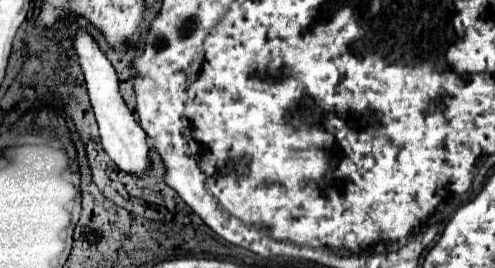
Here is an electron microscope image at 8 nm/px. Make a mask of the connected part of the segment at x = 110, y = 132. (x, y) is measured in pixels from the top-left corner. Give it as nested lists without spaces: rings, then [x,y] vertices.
[[[80,30],[78,36],[74,38],[74,46],[76,46],[82,72],[86,76],[88,94],[90,94],[90,102],[92,102],[92,108],[94,108],[94,114],[100,126],[100,138],[102,138],[104,150],[118,164],[120,170],[130,172],[130,174],[144,174],[148,168],[148,138],[144,130],[140,128],[140,124],[136,122],[136,118],[132,116],[132,112],[126,108],[118,92],[116,70],[112,68],[110,60],[100,52],[96,42],[84,30]]]

